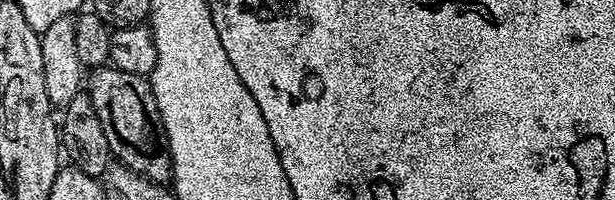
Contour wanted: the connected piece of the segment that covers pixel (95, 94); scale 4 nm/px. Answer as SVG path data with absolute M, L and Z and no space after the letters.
M107 64L89 71L88 93L92 108L96 108L96 116L100 116L100 125L104 127L104 136L108 136L108 148L117 165L126 166L149 182L169 183L170 149L166 147L166 133L149 81L141 74L117 70Z

